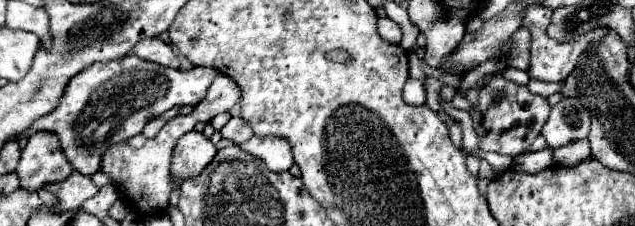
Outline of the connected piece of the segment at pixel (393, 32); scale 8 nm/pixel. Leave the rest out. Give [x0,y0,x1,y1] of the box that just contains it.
[379,17,401,43]

